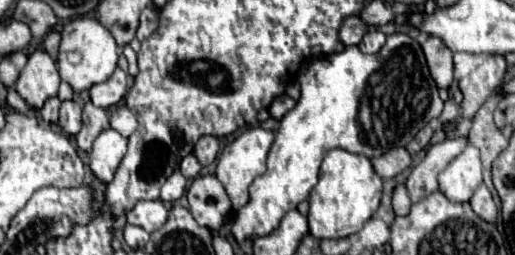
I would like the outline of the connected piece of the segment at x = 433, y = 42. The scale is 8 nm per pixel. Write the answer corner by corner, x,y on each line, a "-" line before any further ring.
432,35
422,43
422,51
426,55
426,63
436,85
440,89
446,89
454,79
452,51
446,47
446,43
440,37
432,37

